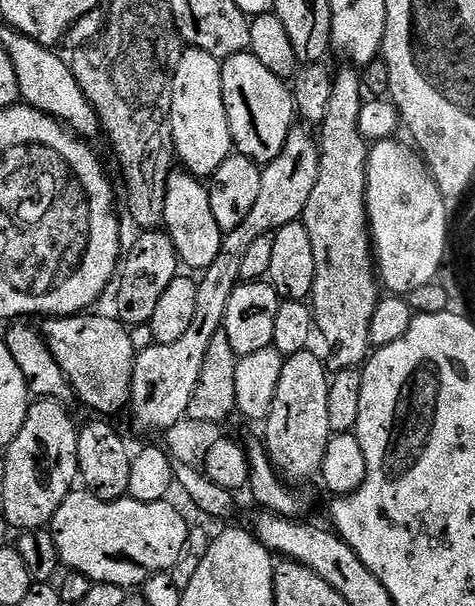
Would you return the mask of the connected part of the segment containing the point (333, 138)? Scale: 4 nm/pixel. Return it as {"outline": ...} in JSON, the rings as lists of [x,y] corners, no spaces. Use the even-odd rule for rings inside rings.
{"outline":[[[346,66],[343,69],[343,72],[333,73],[332,98],[328,102],[328,114],[324,114],[324,122],[320,126],[320,174],[300,221],[308,230],[308,238],[312,238],[312,254],[316,257],[316,278],[312,293],[313,323],[317,335],[322,335],[327,346],[334,348],[334,353],[328,356],[329,367],[334,370],[365,365],[372,352],[372,314],[376,314],[380,299],[380,281],[370,239],[370,219],[366,213],[366,167],[370,148],[361,134],[358,121],[364,103],[362,80],[354,73],[357,71],[353,67]]]}

